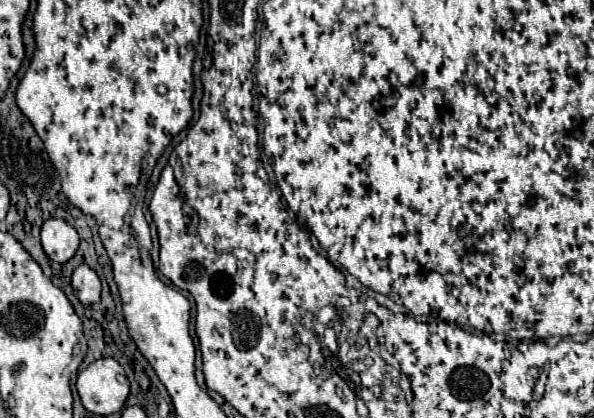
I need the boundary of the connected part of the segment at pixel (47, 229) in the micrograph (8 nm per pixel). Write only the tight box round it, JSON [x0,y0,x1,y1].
[40,218,79,264]

